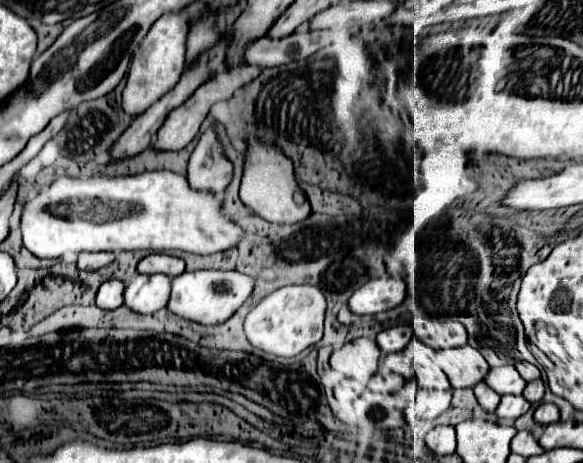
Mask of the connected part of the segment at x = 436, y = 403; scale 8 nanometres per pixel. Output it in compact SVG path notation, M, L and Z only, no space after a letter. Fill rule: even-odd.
M418 390L418 396L416 396L416 408L418 408L418 414L426 420L434 420L436 416L440 416L448 404L450 404L450 398L452 398L452 392L426 392L426 390Z

